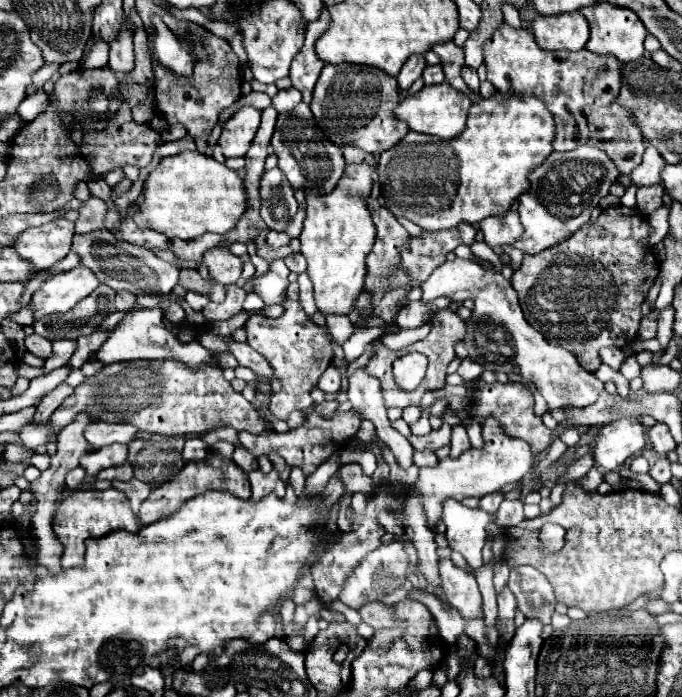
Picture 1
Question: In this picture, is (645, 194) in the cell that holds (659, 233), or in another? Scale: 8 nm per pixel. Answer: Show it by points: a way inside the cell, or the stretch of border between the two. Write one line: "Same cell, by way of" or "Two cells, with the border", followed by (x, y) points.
Two cells, with the border (647, 216), (649, 214), (652, 214), (657, 208), (659, 208), (659, 206), (662, 206), (664, 204)

